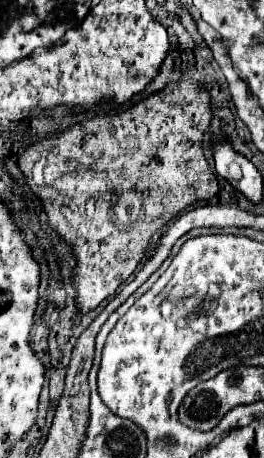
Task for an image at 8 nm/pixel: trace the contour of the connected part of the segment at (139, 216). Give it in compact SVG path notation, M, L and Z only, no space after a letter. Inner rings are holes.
M182 79L174 89L168 87L162 93L150 95L121 113L98 115L78 123L69 131L60 132L58 137L40 139L20 155L18 165L32 191L42 197L50 225L62 239L74 243L74 255L78 261L74 285L78 291L78 309L82 313L96 309L102 301L114 295L114 291L136 271L142 257L148 255L150 239L158 235L164 225L174 221L180 211L194 201L210 199L218 193L216 175L200 145L210 119L208 93L198 89L192 79Z

